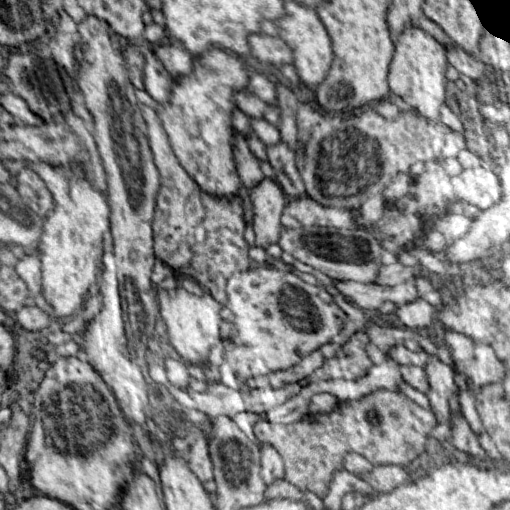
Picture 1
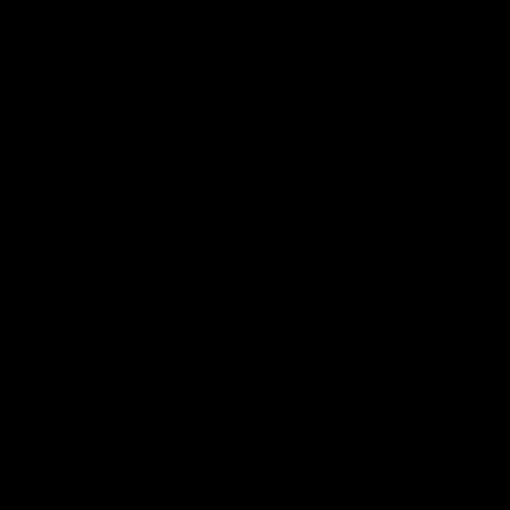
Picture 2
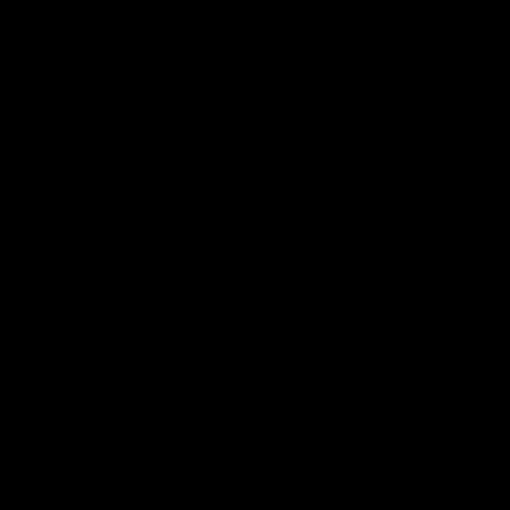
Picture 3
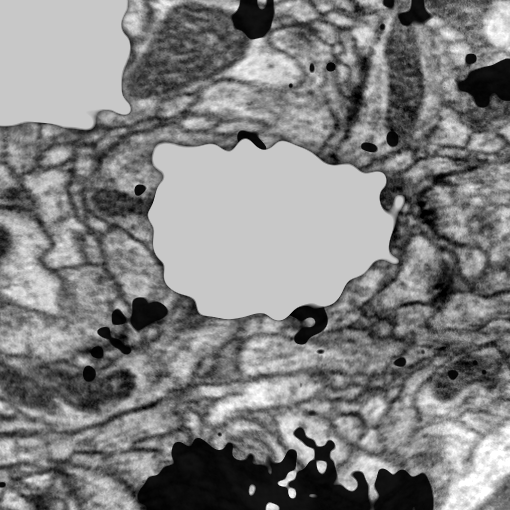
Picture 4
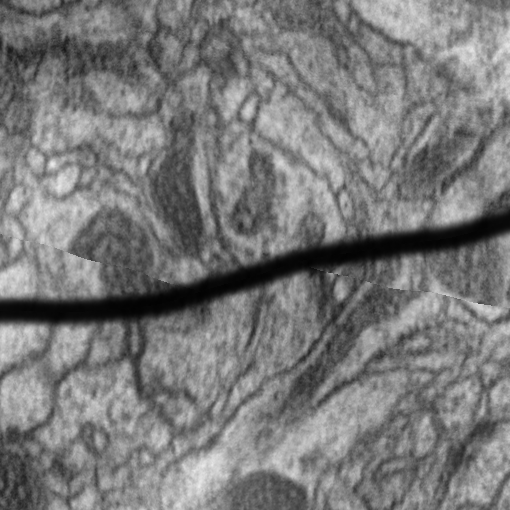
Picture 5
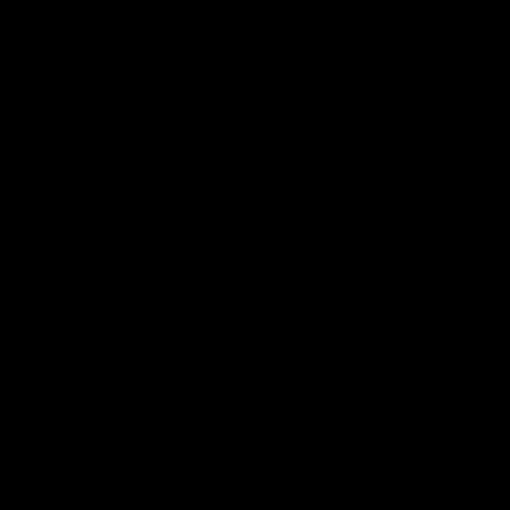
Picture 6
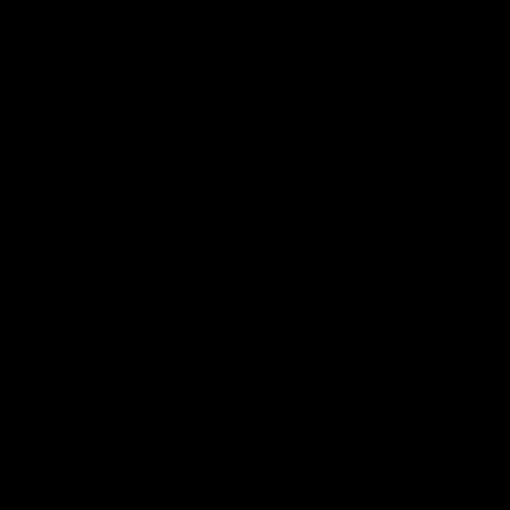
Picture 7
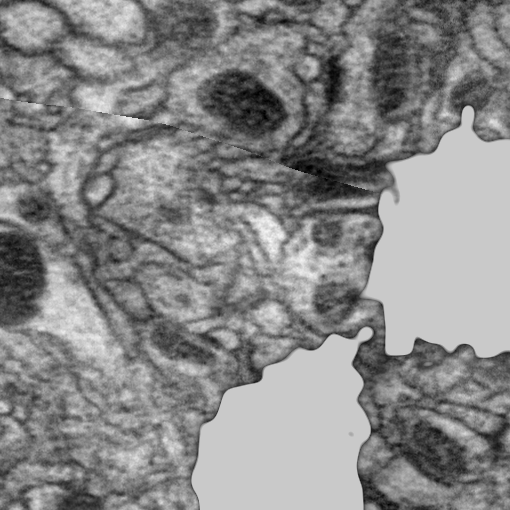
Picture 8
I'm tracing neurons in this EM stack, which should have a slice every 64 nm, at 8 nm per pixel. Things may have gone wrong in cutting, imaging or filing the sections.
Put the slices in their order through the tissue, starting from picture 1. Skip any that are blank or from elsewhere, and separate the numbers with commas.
1, 5, 8, 4

